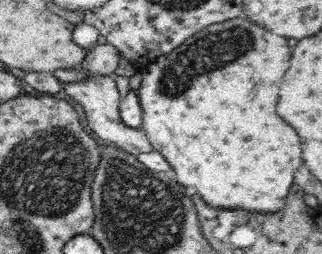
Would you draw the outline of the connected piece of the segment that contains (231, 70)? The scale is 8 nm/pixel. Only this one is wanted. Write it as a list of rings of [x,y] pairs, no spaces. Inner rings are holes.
[[[233,18],[227,22],[219,22],[213,26],[206,26],[198,33],[192,34],[183,44],[180,44],[175,50],[169,54],[158,56],[155,62],[146,66],[139,72],[142,74],[142,83],[137,90],[137,97],[141,103],[142,125],[140,128],[145,133],[147,140],[153,145],[153,150],[163,154],[167,158],[167,162],[173,166],[173,170],[177,172],[177,180],[183,186],[193,186],[196,193],[201,195],[207,205],[219,210],[219,208],[247,208],[253,212],[277,212],[283,204],[285,204],[285,196],[293,184],[293,174],[295,170],[303,164],[301,160],[301,144],[299,144],[299,136],[297,132],[275,112],[277,100],[279,100],[279,88],[281,88],[281,80],[289,70],[289,58],[291,58],[291,48],[287,46],[289,42],[261,26],[255,26],[253,22],[245,20],[245,18]]]

